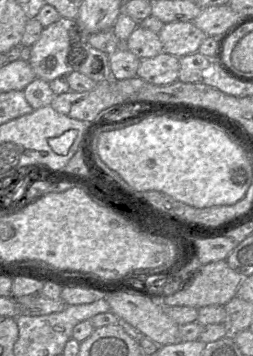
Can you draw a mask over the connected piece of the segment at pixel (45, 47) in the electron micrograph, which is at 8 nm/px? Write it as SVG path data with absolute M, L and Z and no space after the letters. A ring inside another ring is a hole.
M62 18L55 23L44 28L39 40L31 46L31 56L29 63L36 75L36 78L50 82L60 76L67 76L73 71L73 61L71 65L71 53L77 47L84 47L87 51L87 32L82 31L76 20Z

